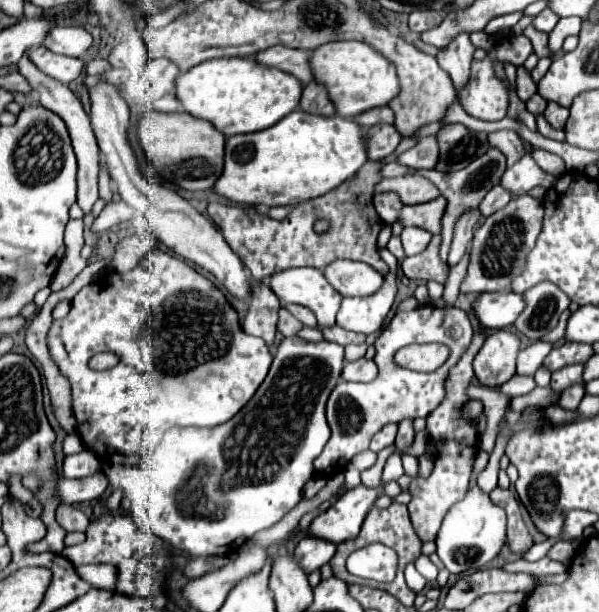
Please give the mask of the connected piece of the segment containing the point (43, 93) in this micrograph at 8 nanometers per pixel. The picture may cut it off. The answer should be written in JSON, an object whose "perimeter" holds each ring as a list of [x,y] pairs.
{"perimeter":[[[24,55],[24,59],[18,61],[18,67],[20,67],[20,73],[30,81],[30,85],[34,87],[34,91],[38,93],[38,101],[42,107],[46,107],[48,111],[56,113],[64,123],[66,123],[66,129],[70,133],[70,139],[72,139],[72,147],[74,147],[74,153],[76,153],[76,159],[78,159],[78,205],[82,207],[82,211],[88,215],[92,205],[96,203],[98,199],[98,155],[100,155],[100,149],[98,149],[98,143],[96,143],[96,137],[90,129],[90,117],[84,113],[82,109],[82,103],[78,101],[76,95],[72,95],[72,91],[62,85],[60,81],[48,77],[48,75],[42,75]]]}

